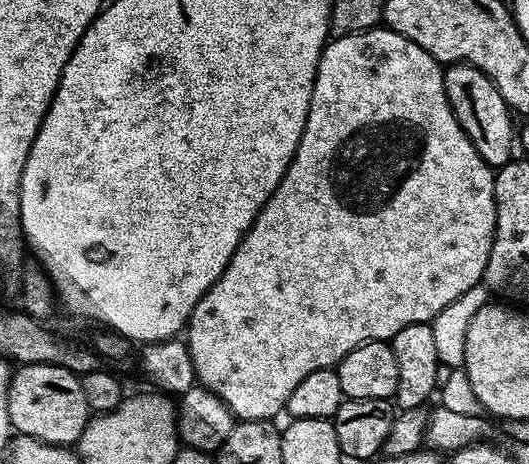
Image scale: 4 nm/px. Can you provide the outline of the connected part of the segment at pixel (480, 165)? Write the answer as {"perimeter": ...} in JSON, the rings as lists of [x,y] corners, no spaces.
{"perimeter":[[[384,26],[369,28],[365,32],[352,32],[346,36],[330,39],[323,51],[321,51],[315,86],[311,94],[311,102],[309,103],[307,126],[303,130],[303,138],[299,138],[299,146],[295,150],[295,158],[291,162],[287,174],[283,174],[283,178],[279,182],[275,194],[271,194],[271,198],[263,206],[263,210],[257,215],[255,222],[247,230],[247,234],[239,242],[239,246],[235,250],[235,254],[231,258],[227,270],[223,270],[223,274],[213,283],[211,290],[207,290],[207,294],[203,294],[203,298],[195,306],[193,313],[189,315],[189,323],[187,325],[189,336],[187,335],[187,343],[189,345],[189,353],[191,354],[191,362],[195,366],[196,383],[203,385],[207,390],[211,390],[219,398],[223,398],[223,402],[232,410],[237,420],[273,420],[277,418],[280,412],[284,413],[286,411],[291,393],[294,392],[295,386],[299,386],[299,382],[303,382],[303,378],[307,378],[307,374],[311,374],[315,370],[323,370],[324,368],[336,369],[344,356],[351,354],[351,350],[355,350],[361,344],[366,344],[368,340],[384,340],[389,342],[392,341],[395,334],[399,334],[399,330],[403,330],[403,326],[432,322],[439,314],[439,310],[443,310],[443,306],[455,302],[455,298],[459,298],[459,294],[471,290],[471,286],[482,283],[485,275],[485,267],[487,266],[487,258],[491,254],[491,246],[493,245],[493,238],[497,230],[497,199],[493,197],[494,179],[494,169],[490,168],[487,162],[483,162],[483,158],[479,158],[479,150],[475,150],[471,138],[467,138],[467,134],[459,126],[459,122],[451,110],[449,99],[445,93],[445,73],[442,65],[438,64],[435,58],[431,58],[431,54],[427,54],[427,50],[415,46],[415,42],[411,42],[403,34],[395,34],[390,28]]]}

